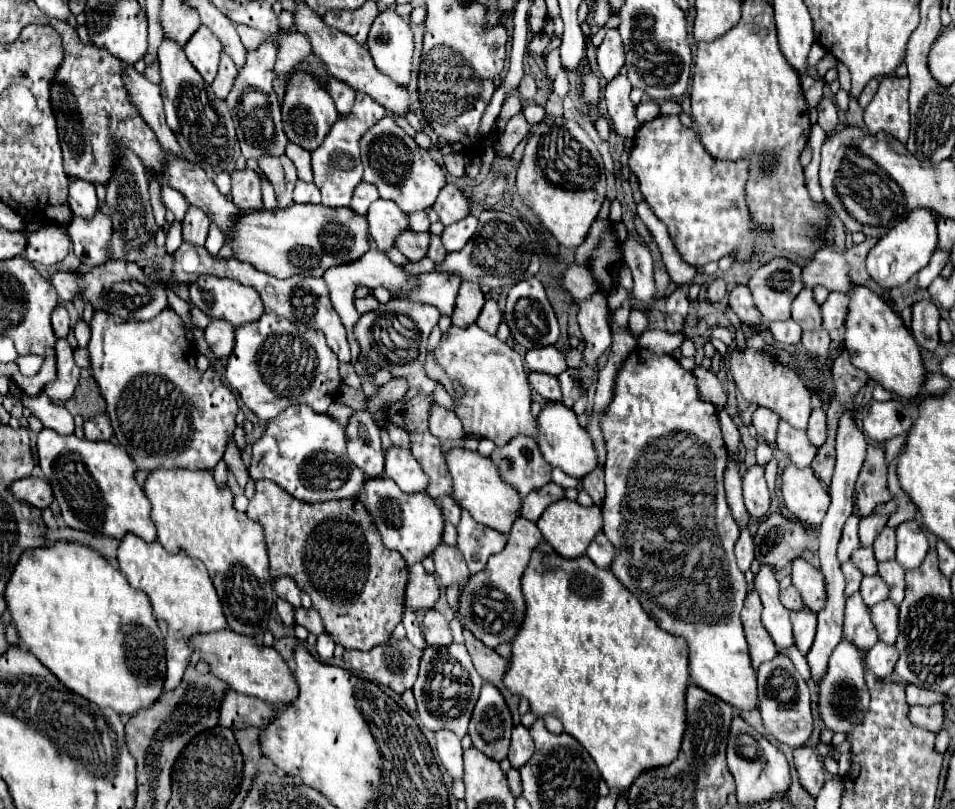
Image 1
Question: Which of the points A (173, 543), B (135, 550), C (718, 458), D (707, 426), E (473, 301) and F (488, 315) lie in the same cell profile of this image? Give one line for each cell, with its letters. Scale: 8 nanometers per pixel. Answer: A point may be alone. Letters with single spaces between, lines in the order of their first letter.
A
B
C D
E
F

